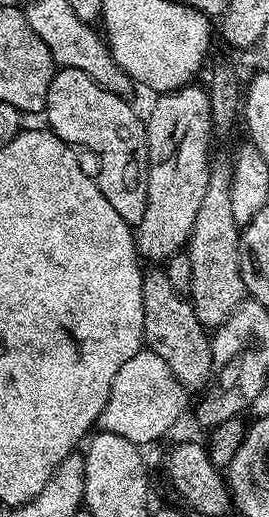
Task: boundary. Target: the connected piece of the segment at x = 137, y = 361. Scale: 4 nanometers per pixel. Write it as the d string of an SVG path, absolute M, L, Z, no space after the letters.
M142 349L117 371L110 388L110 398L97 423L102 432L119 435L145 447L147 443L165 436L178 423L179 416L187 409L187 398L188 391L174 378L161 356Z

